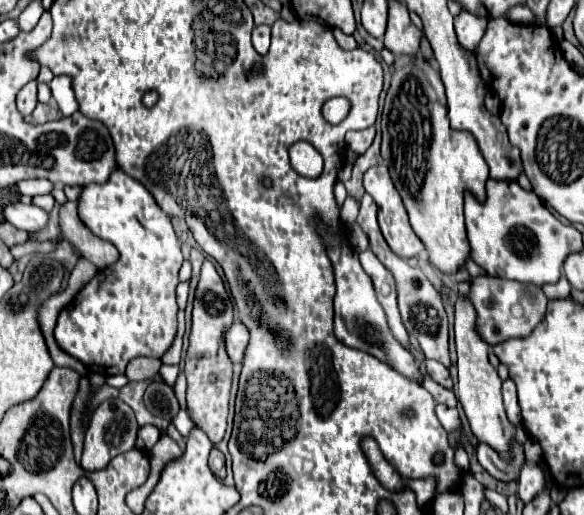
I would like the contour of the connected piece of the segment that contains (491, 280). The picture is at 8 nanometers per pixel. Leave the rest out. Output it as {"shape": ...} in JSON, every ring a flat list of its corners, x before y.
{"shape":[[484,274,472,280,472,288,468,292,476,312,478,312,478,332,488,344,498,344,508,338,524,338,534,326,544,318,548,298,540,286,520,284,512,280,498,280,496,276]]}

